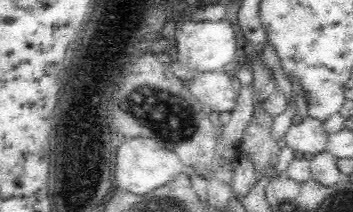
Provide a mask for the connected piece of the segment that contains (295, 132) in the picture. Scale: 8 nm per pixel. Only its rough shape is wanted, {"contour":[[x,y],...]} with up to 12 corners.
{"contour":[[306,117],[280,143],[315,155],[326,151],[322,122]]}

